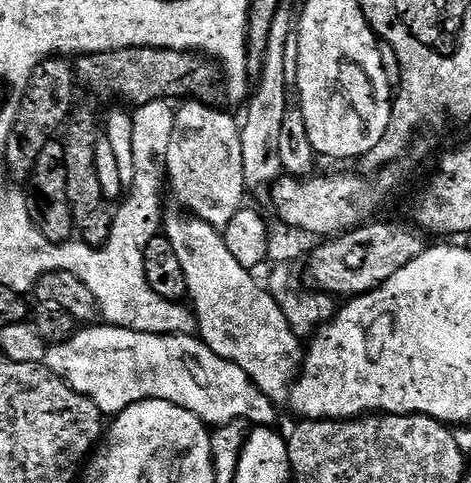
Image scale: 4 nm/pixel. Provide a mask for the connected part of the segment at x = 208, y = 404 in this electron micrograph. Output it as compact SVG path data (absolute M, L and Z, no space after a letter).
M83 326L70 340L47 346L44 366L76 393L89 397L103 416L113 417L128 409L128 405L155 399L188 409L188 413L200 417L211 428L223 427L237 419L245 419L247 424L259 427L274 427L277 424L279 408L275 403L254 384L244 369L240 369L240 365L224 361L224 357L212 353L201 338L194 335L153 335L123 327L101 326Z

